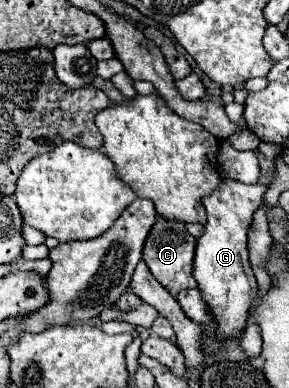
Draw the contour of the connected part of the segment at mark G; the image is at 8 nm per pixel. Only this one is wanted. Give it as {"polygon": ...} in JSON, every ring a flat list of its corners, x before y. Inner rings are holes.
{"polygon":[[222,178,212,194,202,198,208,220,204,224,202,236,196,240,194,278,206,304,210,304,210,312,214,312,216,316,218,338,230,338,244,330,250,304,256,298,258,286,248,264,246,234,252,222,252,214,258,204,262,204,262,194,265,194,270,185,260,182,246,185,230,178]]}

